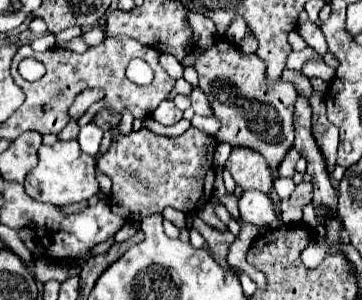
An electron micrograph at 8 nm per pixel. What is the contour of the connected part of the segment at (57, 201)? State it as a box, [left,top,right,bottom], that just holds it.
[23,141,99,207]

